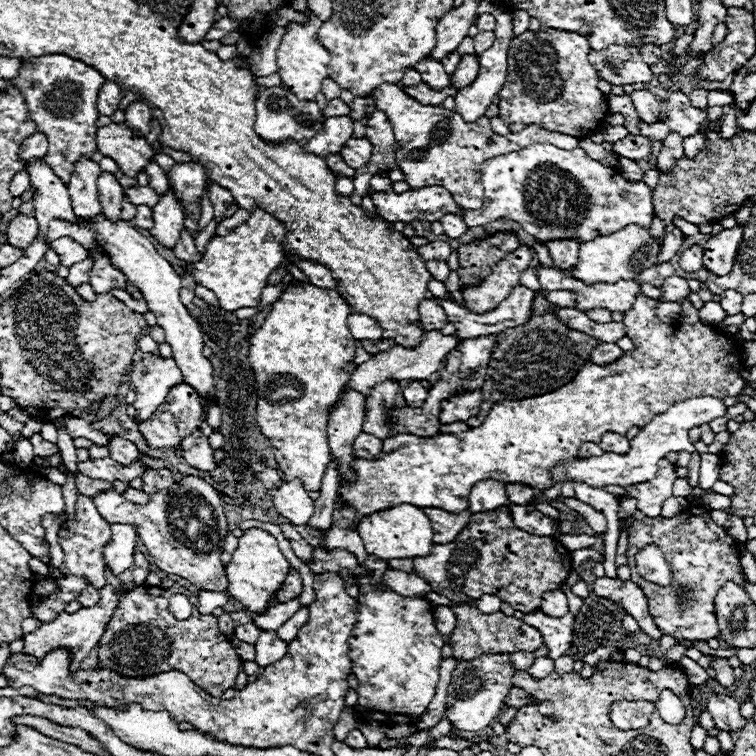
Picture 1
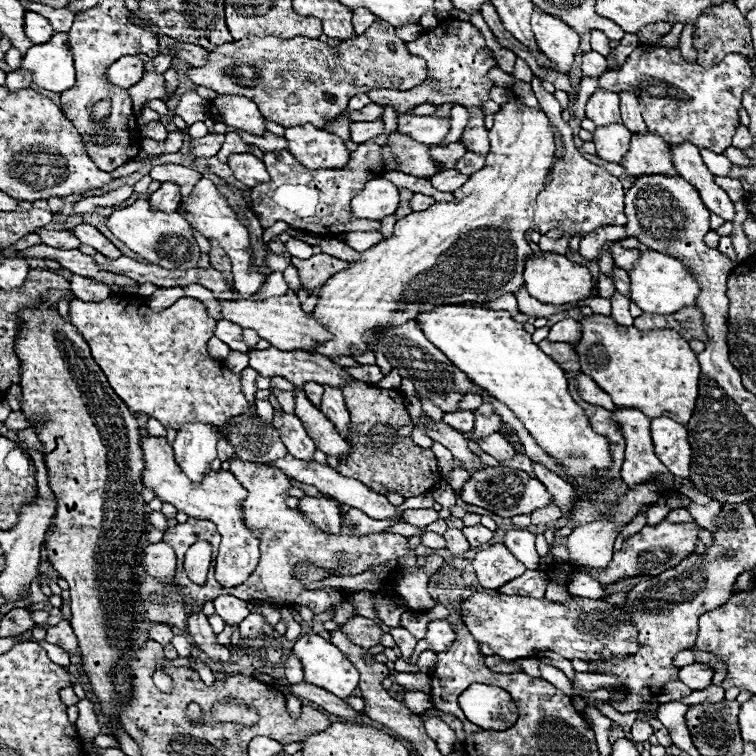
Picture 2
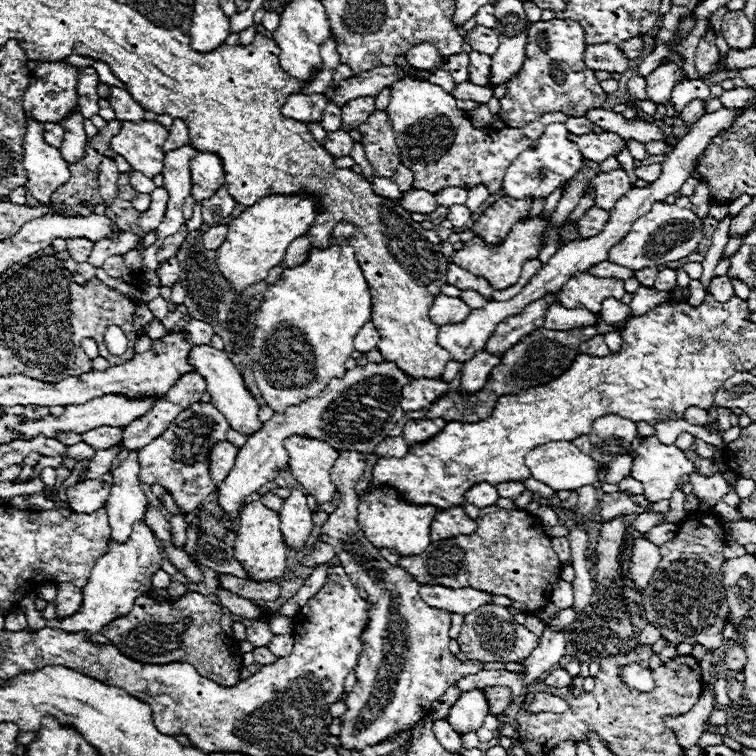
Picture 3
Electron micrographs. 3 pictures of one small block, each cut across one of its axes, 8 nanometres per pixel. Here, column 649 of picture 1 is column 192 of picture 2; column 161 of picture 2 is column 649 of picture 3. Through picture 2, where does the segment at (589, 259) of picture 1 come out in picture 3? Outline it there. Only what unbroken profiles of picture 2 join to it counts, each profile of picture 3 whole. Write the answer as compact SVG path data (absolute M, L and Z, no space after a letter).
M688 196L676 198L674 204L656 202L646 216L638 218L632 224L626 238L610 250L608 260L614 264L620 264L624 268L630 268L630 270L640 270L646 266L658 266L664 262L680 260L688 254L692 254L698 248L698 244L704 240L702 228L704 228L704 222L692 212L692 204L690 204Z

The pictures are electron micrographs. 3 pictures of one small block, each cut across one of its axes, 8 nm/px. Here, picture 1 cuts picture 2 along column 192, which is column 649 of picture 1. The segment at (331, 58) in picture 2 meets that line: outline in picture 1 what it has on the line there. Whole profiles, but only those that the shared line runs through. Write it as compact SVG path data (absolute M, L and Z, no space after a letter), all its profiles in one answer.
M608 46L606 50L590 50L588 60L596 68L602 80L624 86L624 84L646 84L654 78L650 66L642 60L636 46Z

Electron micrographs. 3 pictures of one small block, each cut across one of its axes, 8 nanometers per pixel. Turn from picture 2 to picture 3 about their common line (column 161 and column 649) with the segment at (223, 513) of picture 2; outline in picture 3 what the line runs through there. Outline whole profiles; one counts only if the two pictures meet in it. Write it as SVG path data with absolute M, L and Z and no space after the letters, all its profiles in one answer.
M650 436L650 438L642 438L640 448L636 450L636 458L632 462L630 476L644 484L644 496L648 500L660 502L660 500L670 500L670 496L676 490L680 478L692 474L694 470L696 470L694 464L686 458L686 454L680 448L676 448L674 444L670 444L670 446L662 444L662 442L658 442L658 438Z

